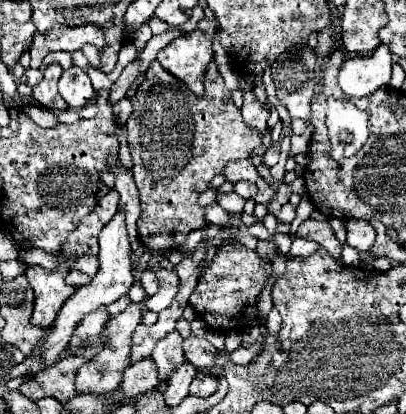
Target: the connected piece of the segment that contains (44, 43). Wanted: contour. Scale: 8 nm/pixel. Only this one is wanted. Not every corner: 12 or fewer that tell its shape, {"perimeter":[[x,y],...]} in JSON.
{"perimeter":[[53,25],[31,45],[31,69],[51,51],[105,49],[95,25]]}

